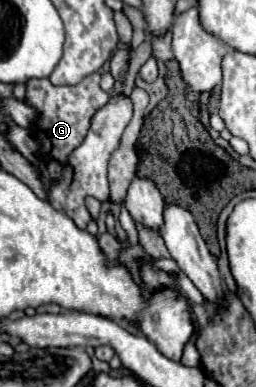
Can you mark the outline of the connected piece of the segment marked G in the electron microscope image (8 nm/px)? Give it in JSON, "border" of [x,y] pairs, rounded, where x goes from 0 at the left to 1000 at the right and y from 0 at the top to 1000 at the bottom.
{"border":[[[355,189],[301,220],[207,220],[191,204],[121,204],[105,214],[98,261],[152,287],[129,344],[160,370],[160,411],[215,411],[230,421],[262,421],[270,401],[324,370],[355,328],[355,302],[426,261],[426,245],[387,225],[387,204],[387,189]]]}

